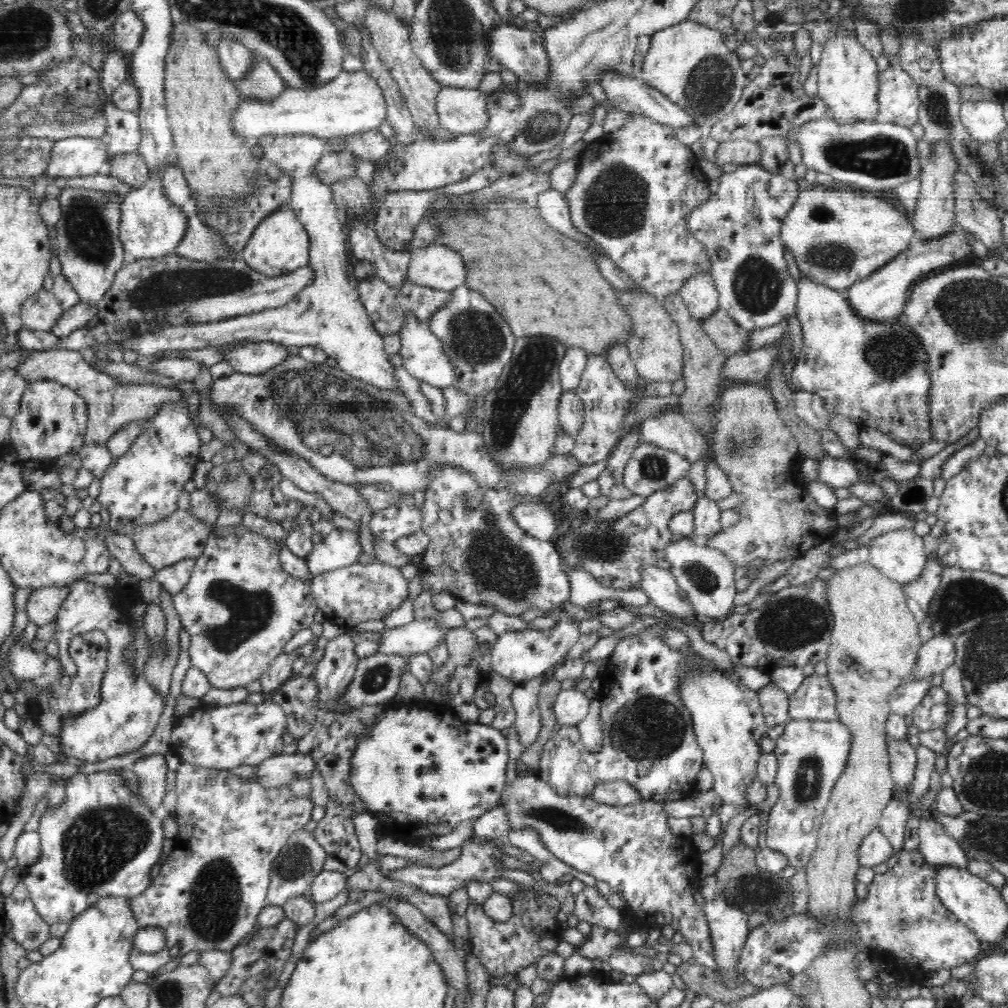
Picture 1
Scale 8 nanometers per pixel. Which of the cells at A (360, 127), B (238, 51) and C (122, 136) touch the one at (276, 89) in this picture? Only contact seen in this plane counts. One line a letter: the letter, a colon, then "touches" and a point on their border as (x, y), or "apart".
A: touches (266, 99)
B: touches (248, 69)
C: apart

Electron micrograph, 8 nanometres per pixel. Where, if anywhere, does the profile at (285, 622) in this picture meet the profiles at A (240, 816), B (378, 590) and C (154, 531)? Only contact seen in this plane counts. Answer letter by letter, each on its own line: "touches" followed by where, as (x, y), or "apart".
A: apart
B: touches (313, 595)
C: touches (204, 545)

